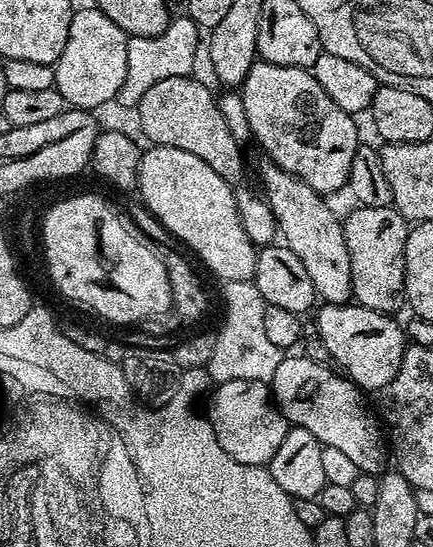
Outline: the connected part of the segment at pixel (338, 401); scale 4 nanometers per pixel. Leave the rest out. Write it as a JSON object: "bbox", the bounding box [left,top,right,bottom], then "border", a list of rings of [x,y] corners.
{"bbox":[269,355,389,477],"border":[[[287,355],[277,365],[277,370],[271,378],[269,386],[276,407],[286,416],[292,426],[309,430],[309,433],[313,433],[324,448],[333,449],[343,455],[353,466],[357,467],[355,469],[360,474],[377,477],[388,468],[389,447],[384,430],[378,418],[371,415],[364,399],[366,398],[364,392],[346,376],[339,374],[324,363],[313,361],[307,356],[291,357],[291,355]]]}

